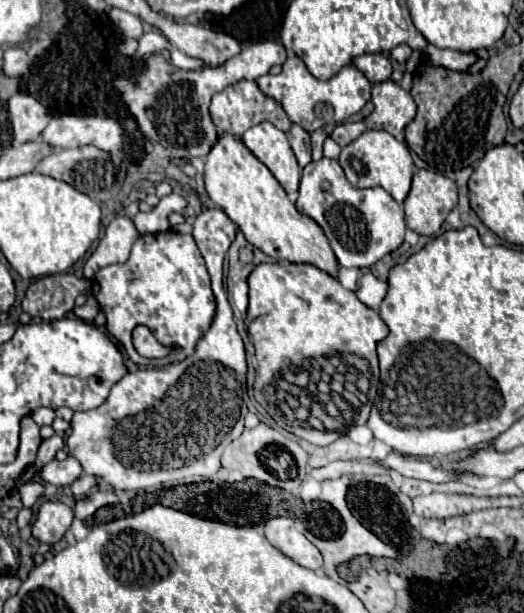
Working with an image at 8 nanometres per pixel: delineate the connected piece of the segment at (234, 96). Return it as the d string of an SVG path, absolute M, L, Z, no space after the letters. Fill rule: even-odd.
M241 80L237 84L225 88L223 92L215 94L213 100L211 100L209 112L211 112L211 118L213 118L215 126L217 126L217 130L221 134L231 134L235 138L241 138L247 128L251 128L251 126L255 126L255 124L259 124L263 120L269 120L271 124L275 124L283 132L289 132L289 128L291 128L291 120L287 118L283 106L279 102L275 102L273 98L265 96L259 90L257 82L253 82L253 80Z

